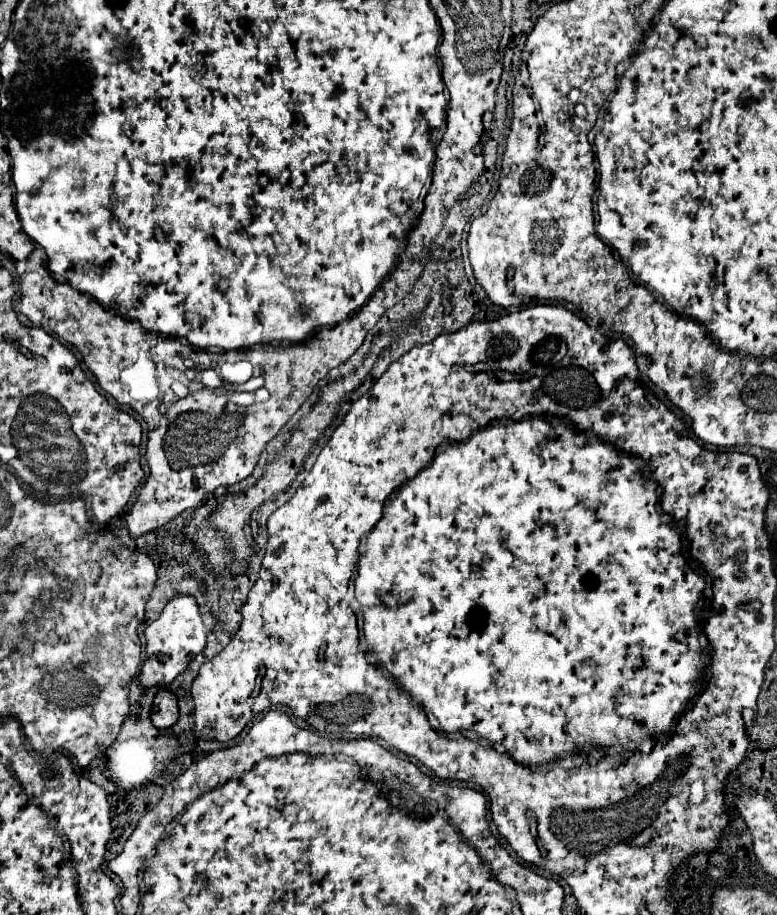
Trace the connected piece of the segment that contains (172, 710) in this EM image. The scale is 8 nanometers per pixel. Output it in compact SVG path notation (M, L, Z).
M161 689L155 695L153 709L151 709L151 721L153 721L153 725L157 725L159 729L167 729L167 727L175 725L177 719L179 719L177 697L169 689Z

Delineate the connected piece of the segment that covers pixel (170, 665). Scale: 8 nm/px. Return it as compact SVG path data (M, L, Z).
M177 595L173 597L159 619L155 619L147 629L145 629L145 639L147 639L147 657L153 663L143 663L139 683L143 687L153 687L153 685L169 685L179 673L183 673L189 665L189 661L199 655L205 649L205 625L199 615L199 607L193 595Z

